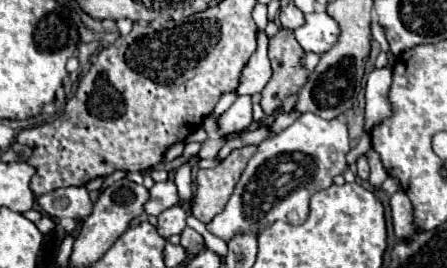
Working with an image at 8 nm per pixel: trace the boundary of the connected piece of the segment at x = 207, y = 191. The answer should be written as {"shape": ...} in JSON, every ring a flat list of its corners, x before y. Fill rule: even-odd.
{"shape":[[245,146,231,152,217,168,199,170,197,196,193,206,193,216,197,220,209,224,209,220,213,220,213,216,225,208,229,196,233,194,233,188,241,178,241,172,245,170,245,164,249,162,249,156,253,156,255,150,255,146]]}

